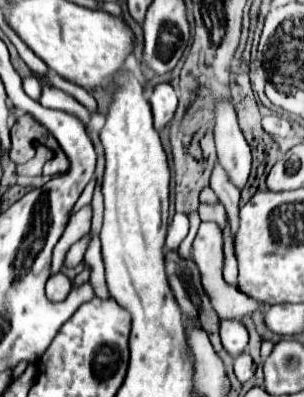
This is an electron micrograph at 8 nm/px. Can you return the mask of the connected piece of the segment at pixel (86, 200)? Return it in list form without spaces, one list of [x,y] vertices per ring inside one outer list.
[[[94,177],[91,181],[87,184],[86,188],[82,192],[80,198],[76,202],[76,206],[74,206],[74,210],[72,212],[76,212],[76,210],[80,210],[82,206],[90,204],[93,198],[93,193],[96,185],[96,178]]]

